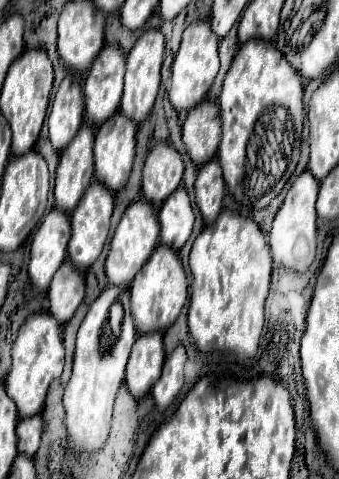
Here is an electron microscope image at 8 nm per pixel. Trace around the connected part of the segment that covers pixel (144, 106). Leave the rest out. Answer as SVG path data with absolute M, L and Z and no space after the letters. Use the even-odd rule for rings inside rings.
M157 28L147 30L137 44L133 46L133 50L127 56L127 72L125 72L125 94L121 100L121 112L127 114L127 118L131 118L133 122L141 124L157 98L159 92L159 82L161 82L161 64L163 64L163 52L165 52L165 38L163 32Z

